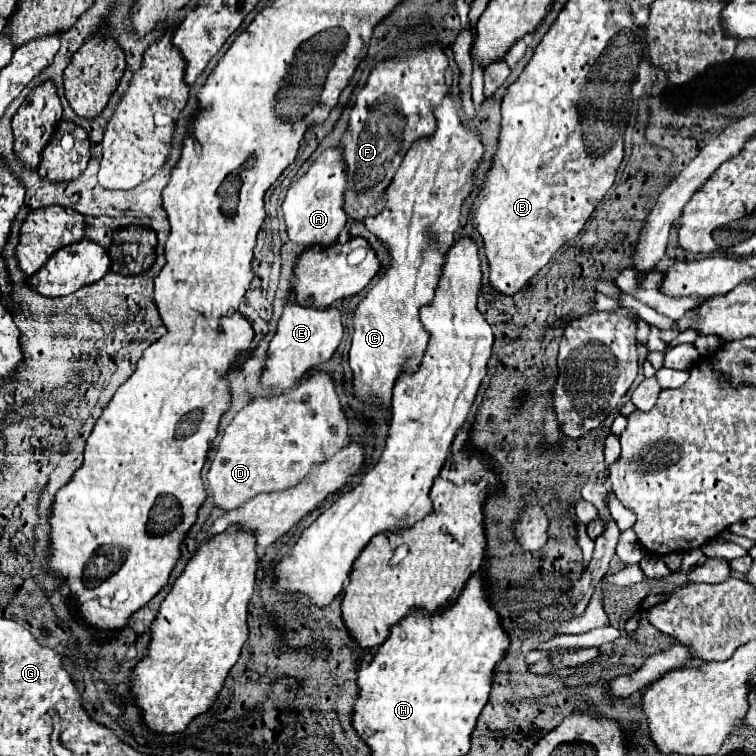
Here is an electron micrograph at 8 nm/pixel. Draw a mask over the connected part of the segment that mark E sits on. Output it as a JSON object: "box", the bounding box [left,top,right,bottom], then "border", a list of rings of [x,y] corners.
{"box":[259,301,343,391],"border":[[[287,301],[283,315],[277,325],[277,333],[269,343],[267,359],[263,367],[263,375],[259,385],[269,391],[287,391],[291,389],[301,377],[305,377],[317,365],[329,361],[337,351],[343,337],[341,325],[341,311],[335,307],[327,307],[323,311],[315,311],[311,307],[299,307]]]}

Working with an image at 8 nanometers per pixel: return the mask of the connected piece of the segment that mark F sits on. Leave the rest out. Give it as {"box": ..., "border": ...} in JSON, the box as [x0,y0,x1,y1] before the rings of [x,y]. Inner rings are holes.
{"box":[343,45,447,221],"border":[[[441,45],[425,47],[409,57],[377,63],[367,85],[357,93],[349,115],[349,135],[343,143],[343,157],[347,165],[345,211],[349,219],[363,221],[385,209],[383,191],[389,187],[395,171],[401,165],[409,147],[435,133],[433,109],[447,95],[447,57]]]}

